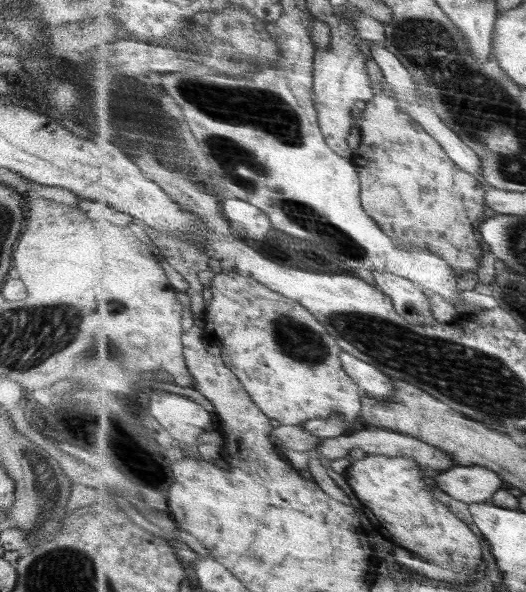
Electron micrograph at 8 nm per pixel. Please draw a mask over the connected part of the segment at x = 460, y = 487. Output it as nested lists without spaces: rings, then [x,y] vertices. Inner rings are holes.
[[[453,466],[437,477],[436,482],[441,490],[449,492],[455,499],[468,505],[487,503],[495,494],[507,486],[503,477],[484,466]]]

